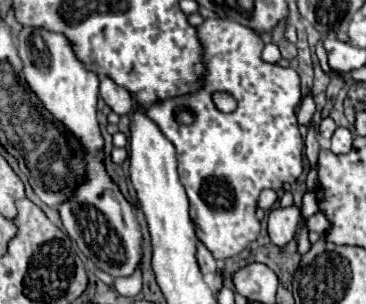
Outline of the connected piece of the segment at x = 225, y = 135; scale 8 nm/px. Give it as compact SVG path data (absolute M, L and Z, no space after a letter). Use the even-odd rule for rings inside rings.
M208 18L202 26L198 26L198 36L204 46L206 60L206 82L204 86L192 94L166 102L156 102L146 110L146 116L162 130L162 134L174 144L178 154L178 174L180 182L186 188L190 200L190 218L196 226L198 240L212 252L216 260L228 260L248 248L260 234L260 222L254 216L258 196L264 188L278 190L286 182L296 182L304 170L302 160L302 136L298 132L296 108L302 102L300 94L300 78L296 70L282 68L278 64L268 64L262 60L264 42L248 26L242 26L232 20ZM226 92L230 94L238 106L234 112L226 114L216 108L212 94ZM186 108L194 114L192 124L180 124L176 120L176 110Z

